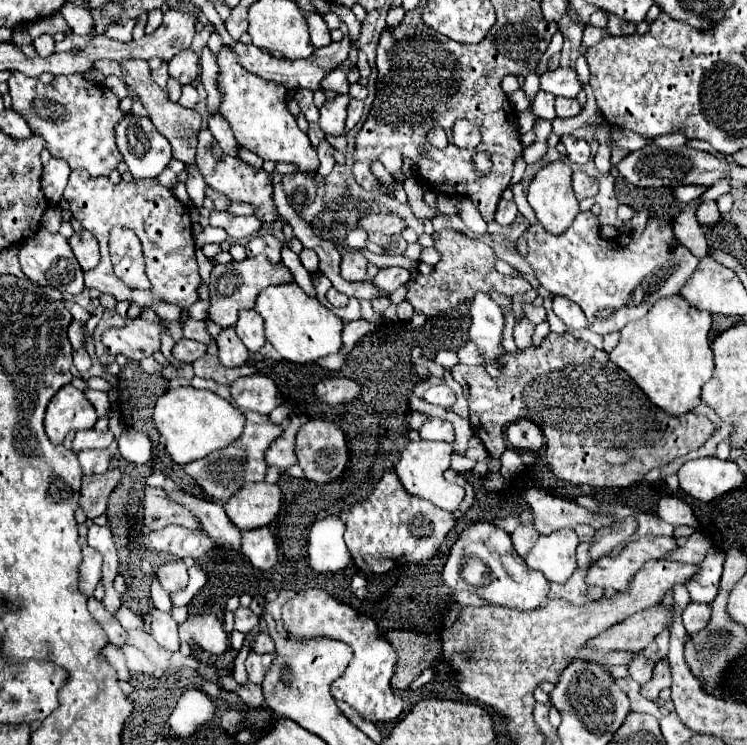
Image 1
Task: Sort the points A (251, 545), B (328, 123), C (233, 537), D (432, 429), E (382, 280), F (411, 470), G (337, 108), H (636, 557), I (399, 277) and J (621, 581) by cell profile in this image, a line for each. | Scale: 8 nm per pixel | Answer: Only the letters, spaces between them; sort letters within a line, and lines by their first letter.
A
B G
C
D
E I
F
H J

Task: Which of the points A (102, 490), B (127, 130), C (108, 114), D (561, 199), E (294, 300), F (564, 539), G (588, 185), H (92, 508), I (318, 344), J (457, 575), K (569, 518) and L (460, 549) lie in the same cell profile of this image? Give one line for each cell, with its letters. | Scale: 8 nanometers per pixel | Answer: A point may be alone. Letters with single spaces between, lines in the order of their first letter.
A H
B
C
D
E I
F
G
J L
K

